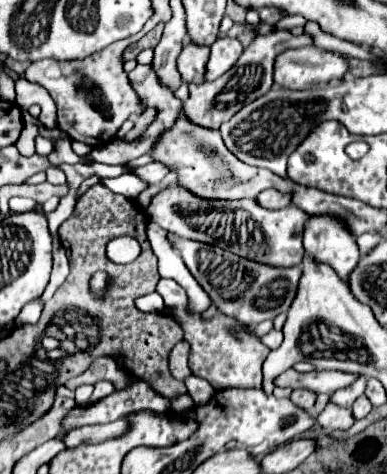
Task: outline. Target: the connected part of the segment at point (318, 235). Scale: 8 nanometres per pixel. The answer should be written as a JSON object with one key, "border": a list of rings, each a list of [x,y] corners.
{"border":[[[309,215],[303,247],[319,263],[329,263],[343,281],[359,261],[359,247],[347,223],[333,215]]]}

